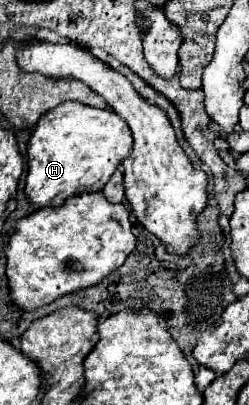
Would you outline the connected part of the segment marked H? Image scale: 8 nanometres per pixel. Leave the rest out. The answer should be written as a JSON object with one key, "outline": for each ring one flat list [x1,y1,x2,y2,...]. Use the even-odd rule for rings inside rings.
{"outline":[[65,101,55,109,43,113,31,133,27,143,27,179,25,179,25,195,37,207,59,207,71,195,81,193,99,193,103,191,109,177,117,171,121,159,129,155,133,147,131,129,127,123,113,113,111,109,95,109,77,101]]}

